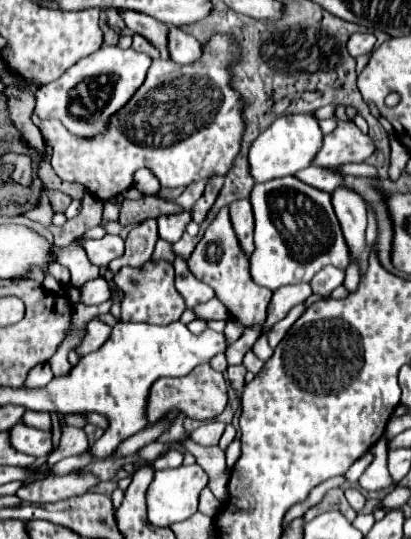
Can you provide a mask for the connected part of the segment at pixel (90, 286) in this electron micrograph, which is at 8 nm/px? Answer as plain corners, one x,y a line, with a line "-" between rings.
97,277
81,287
81,303
85,305
99,305
109,299
109,285
103,277

